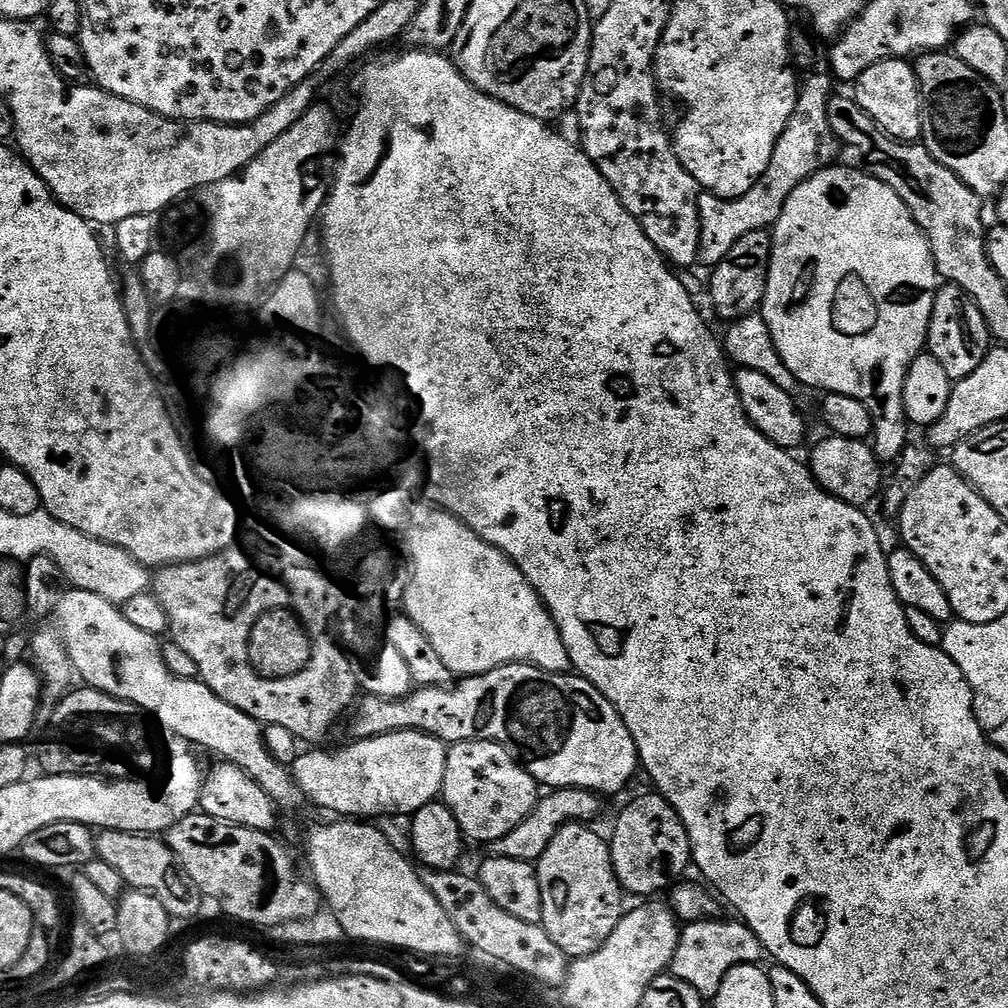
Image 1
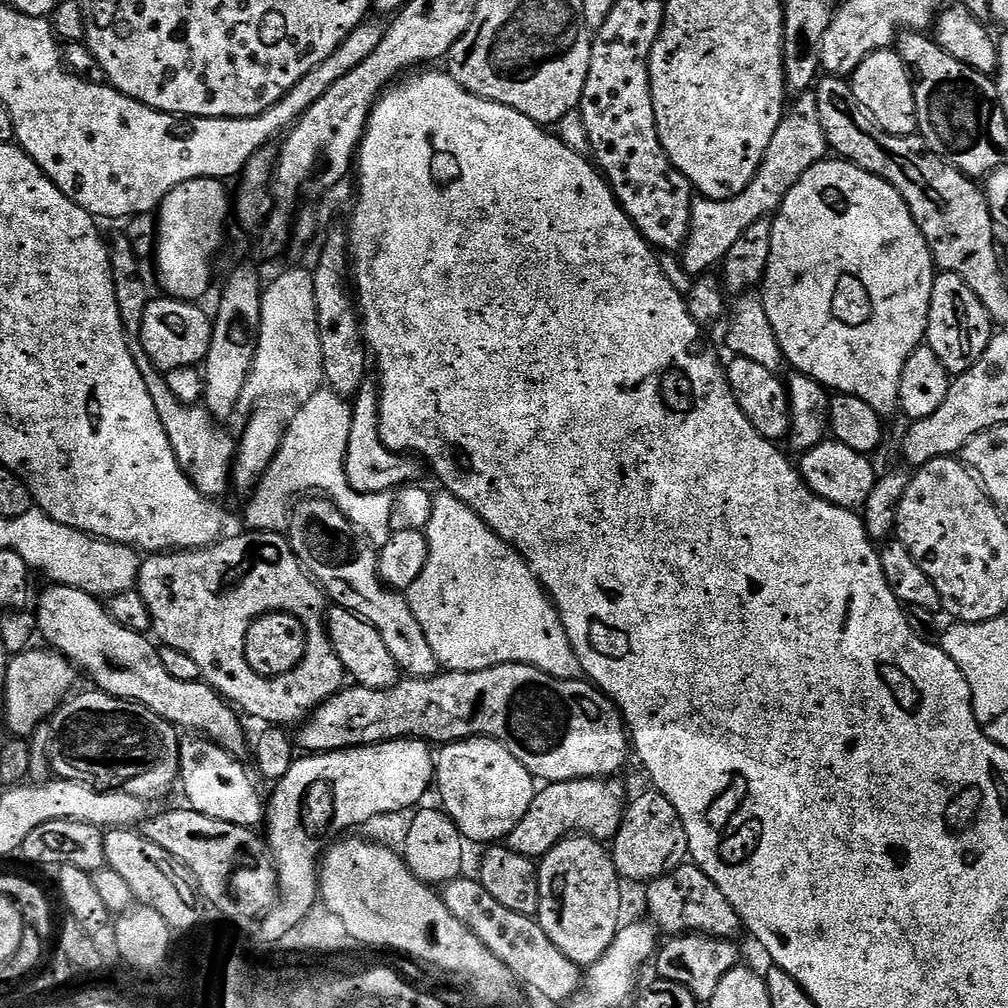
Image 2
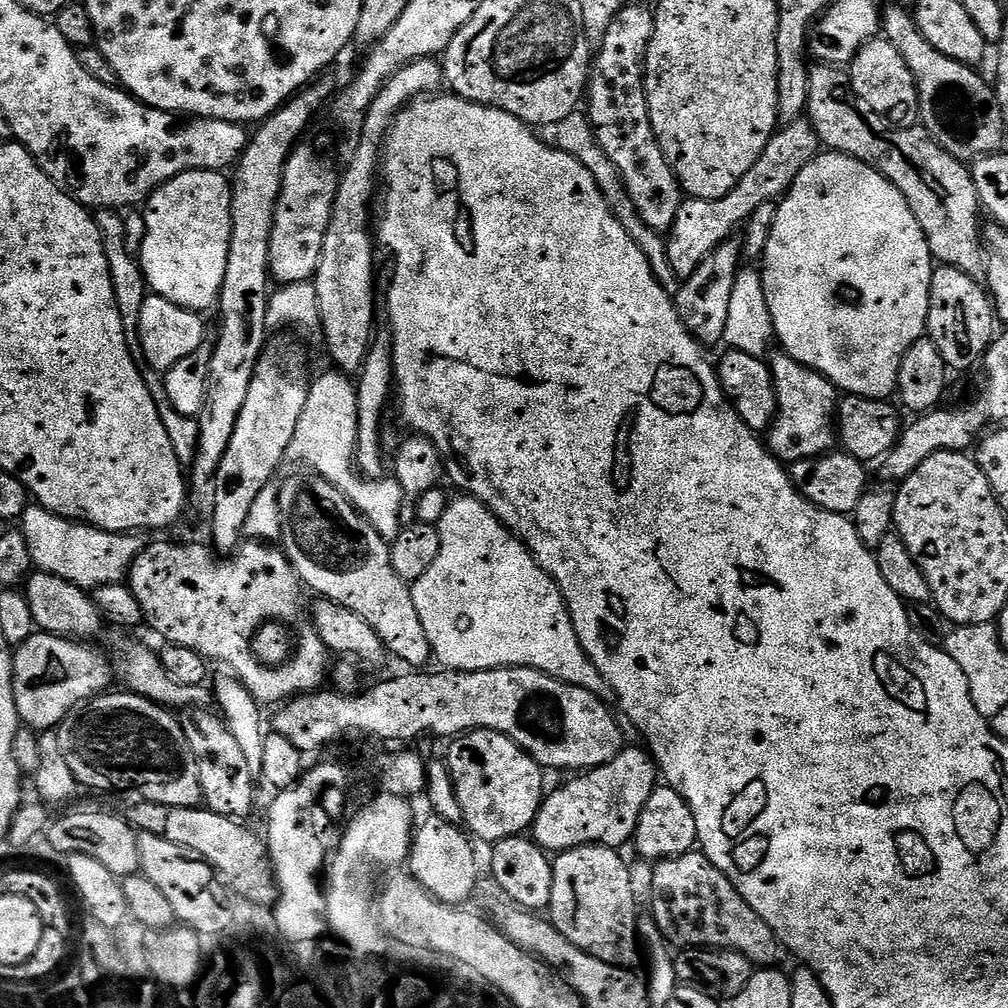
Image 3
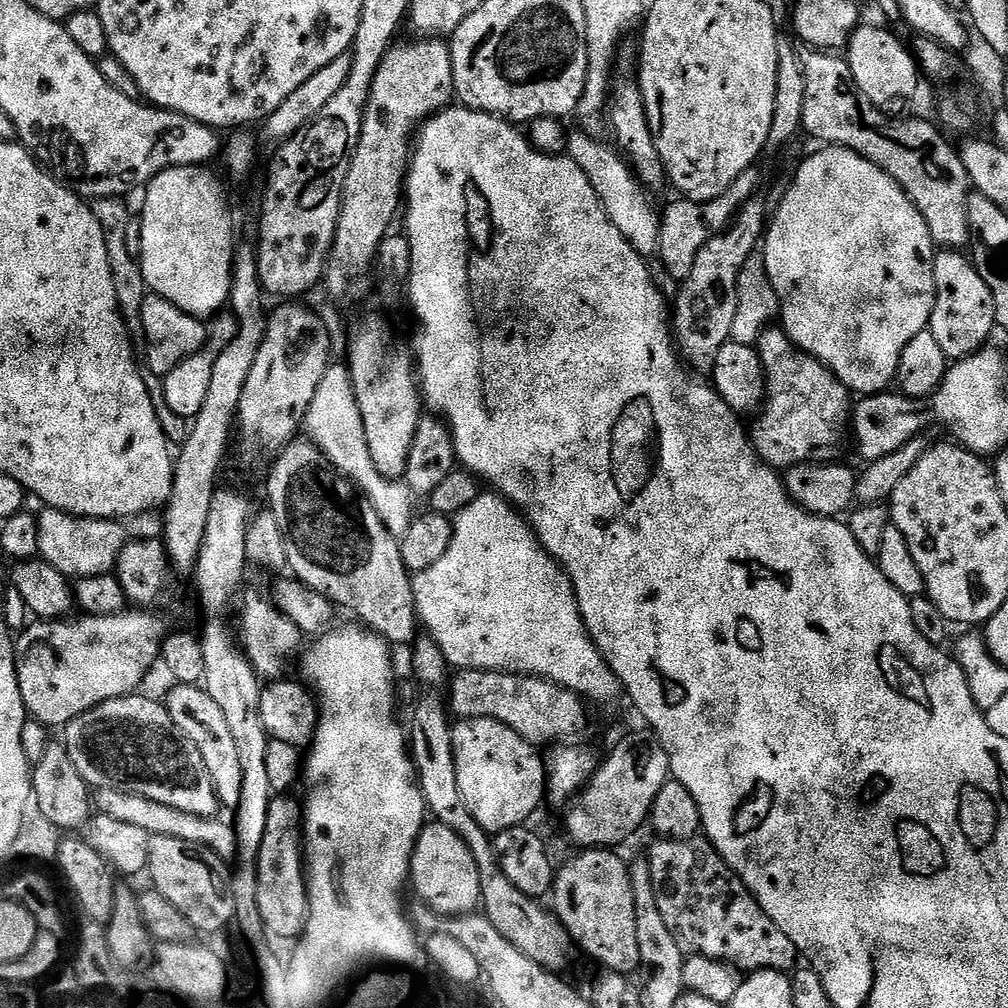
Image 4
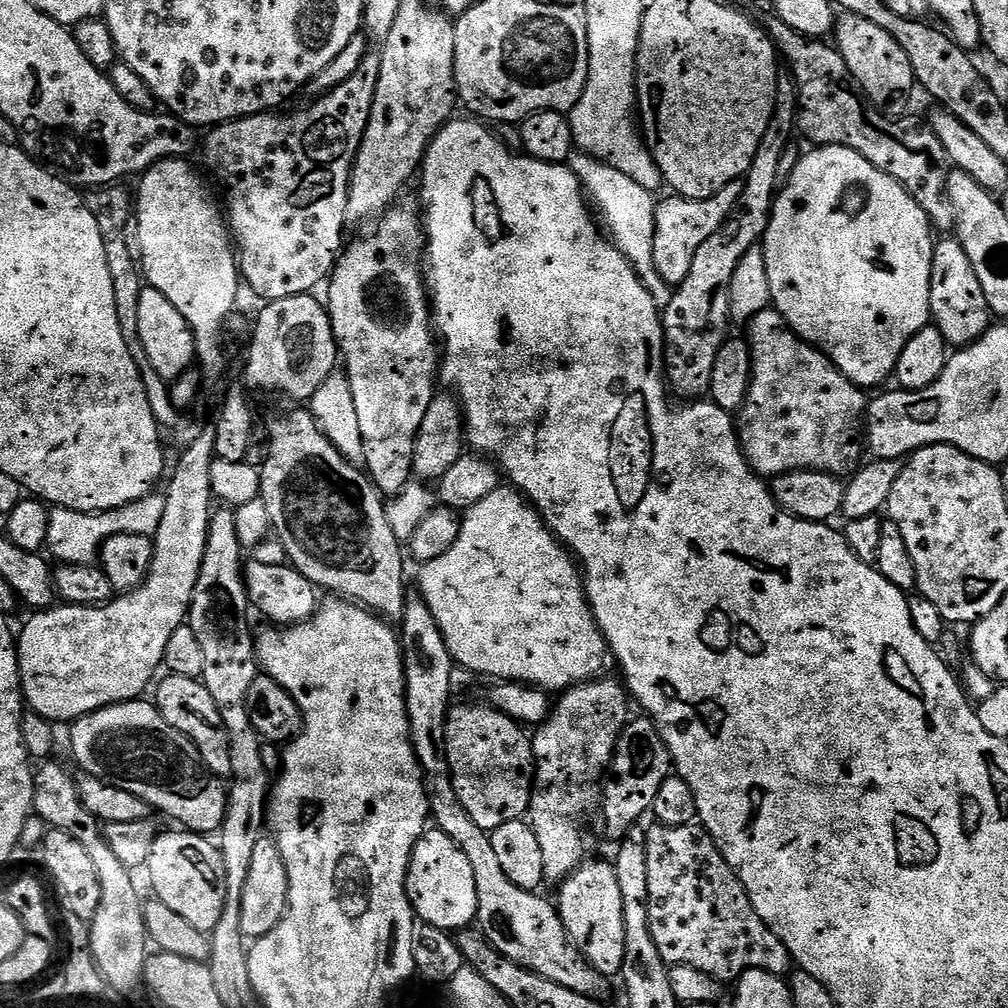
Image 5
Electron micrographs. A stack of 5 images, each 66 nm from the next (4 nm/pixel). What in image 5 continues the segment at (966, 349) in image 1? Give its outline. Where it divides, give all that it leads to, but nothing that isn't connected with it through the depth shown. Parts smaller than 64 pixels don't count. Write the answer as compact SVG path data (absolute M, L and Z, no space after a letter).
M955 238L935 241L932 250L930 306L934 326L942 333L944 341L956 350L973 344L993 323L992 309L986 302L982 282L978 282L978 274L974 274L974 266L970 266L970 258L966 258L966 250Z

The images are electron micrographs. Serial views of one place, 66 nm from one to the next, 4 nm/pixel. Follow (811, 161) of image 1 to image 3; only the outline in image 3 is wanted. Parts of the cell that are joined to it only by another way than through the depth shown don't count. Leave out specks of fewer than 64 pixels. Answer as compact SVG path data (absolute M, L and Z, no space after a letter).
M802 118L793 124L785 124L773 135L766 146L766 150L750 166L746 178L717 200L685 199L676 219L676 226L667 233L666 241L670 266L673 267L677 281L683 282L702 266L702 262L713 252L718 245L724 243L733 235L736 227L747 225L748 219L762 206L764 202L776 202L788 191L794 178L802 174L802 170L821 151L822 145L818 134L814 130L812 121Z

